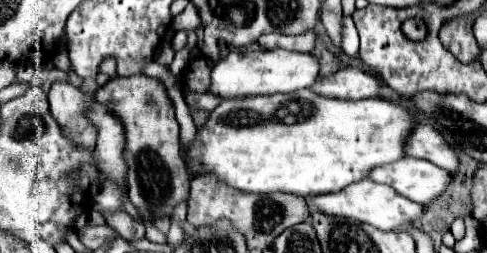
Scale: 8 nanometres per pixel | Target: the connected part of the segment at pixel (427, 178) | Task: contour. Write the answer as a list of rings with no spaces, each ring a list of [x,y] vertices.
[[[404,157],[390,165],[374,167],[368,179],[390,185],[410,201],[424,205],[436,199],[448,187],[450,173],[424,159]]]

